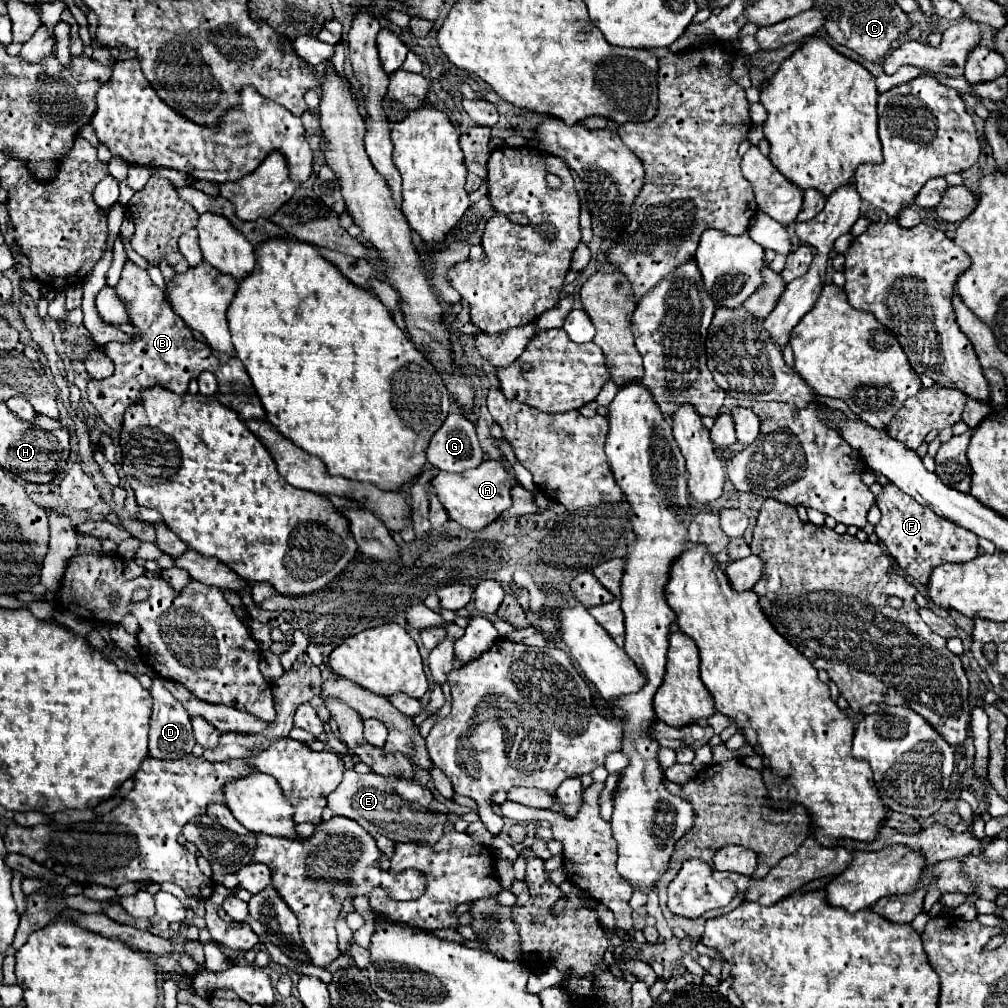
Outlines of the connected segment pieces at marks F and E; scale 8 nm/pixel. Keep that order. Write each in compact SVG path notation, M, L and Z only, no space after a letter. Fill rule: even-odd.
M884 484L882 492L876 496L876 506L882 512L882 520L876 524L874 532L880 542L888 548L898 566L918 580L920 584L928 584L928 576L932 568L946 562L968 562L978 556L978 536L950 524L948 520L934 514L930 508L920 506L912 496L898 490L894 484Z
M344 770L344 778L338 788L328 796L328 808L336 816L344 816L356 820L364 830L378 832L390 838L392 842L428 842L432 846L434 840L442 836L444 822L448 820L444 814L430 812L430 802L434 800L432 792L416 782L384 778L380 774L358 774L354 770ZM402 782L406 782L402 786ZM402 792L402 794L400 794ZM430 830L430 840L424 840L424 832Z

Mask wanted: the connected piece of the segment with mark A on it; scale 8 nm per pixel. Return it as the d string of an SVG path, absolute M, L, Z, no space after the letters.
M482 462L478 468L472 468L468 472L450 474L450 472L438 472L432 480L434 492L444 504L450 520L458 522L460 526L478 532L500 518L502 512L506 512L512 506L510 488L514 486L516 478L512 478L500 462Z

